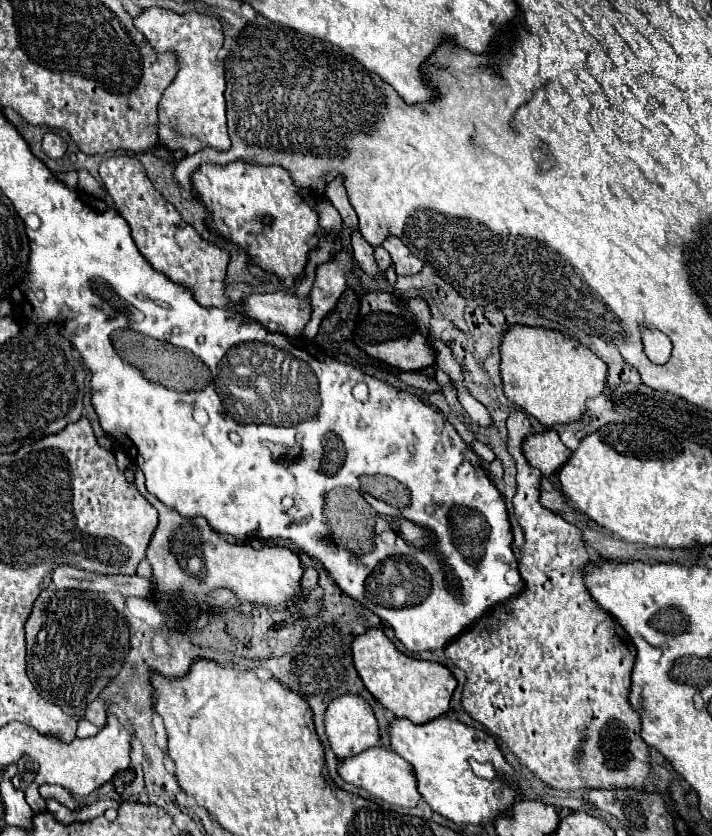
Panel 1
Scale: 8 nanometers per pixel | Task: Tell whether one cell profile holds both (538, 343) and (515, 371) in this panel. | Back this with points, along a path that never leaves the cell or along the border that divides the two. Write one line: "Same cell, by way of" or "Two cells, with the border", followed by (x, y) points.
Same cell, by way of (529, 359)

